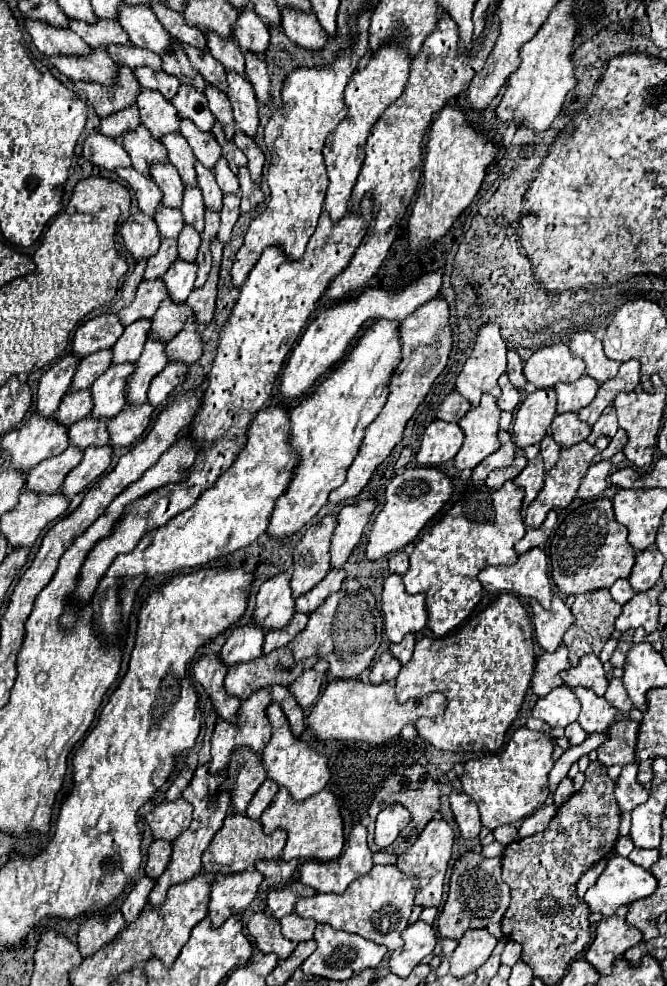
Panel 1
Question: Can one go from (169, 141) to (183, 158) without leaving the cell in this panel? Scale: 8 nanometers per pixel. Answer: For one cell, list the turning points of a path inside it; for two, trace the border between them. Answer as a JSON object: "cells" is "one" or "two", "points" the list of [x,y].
{"cells":"one","points":[[178,149]]}

